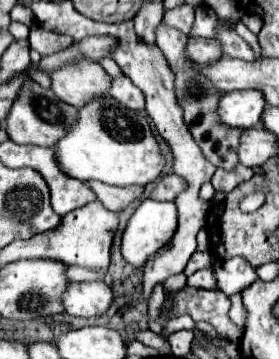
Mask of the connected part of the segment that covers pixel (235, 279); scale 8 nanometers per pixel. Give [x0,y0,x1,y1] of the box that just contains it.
[214,256,258,296]

